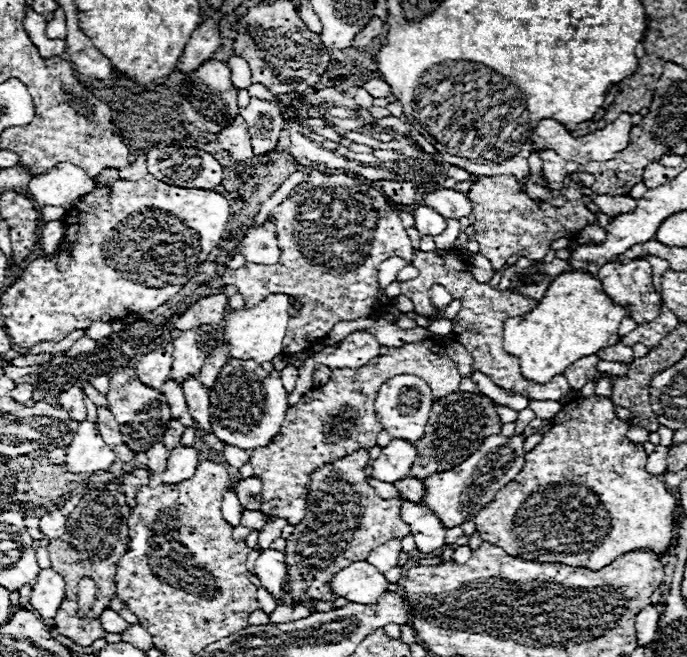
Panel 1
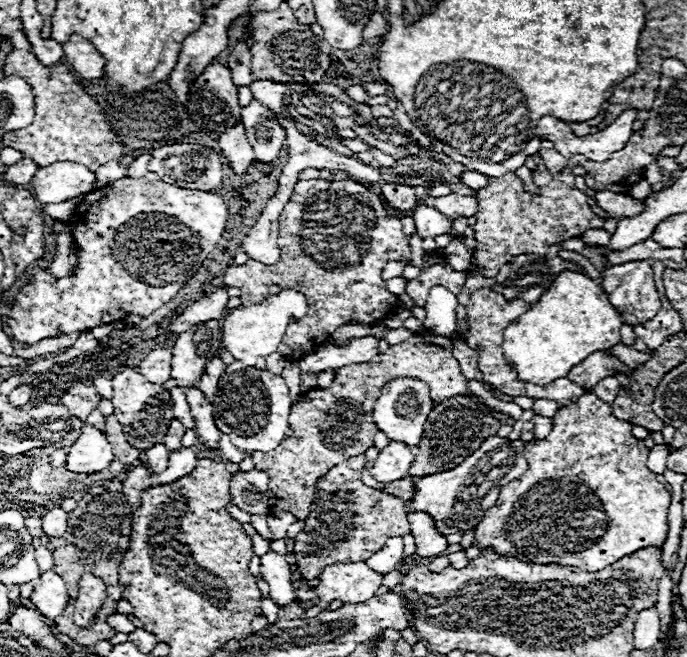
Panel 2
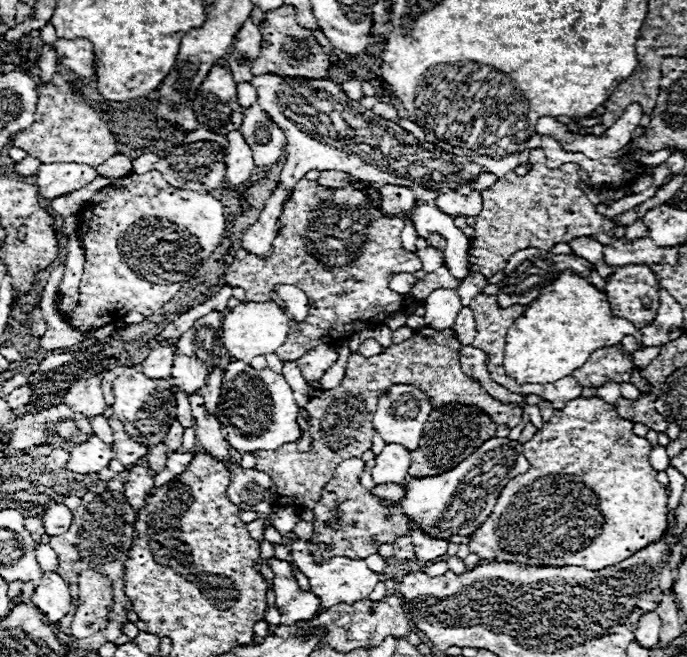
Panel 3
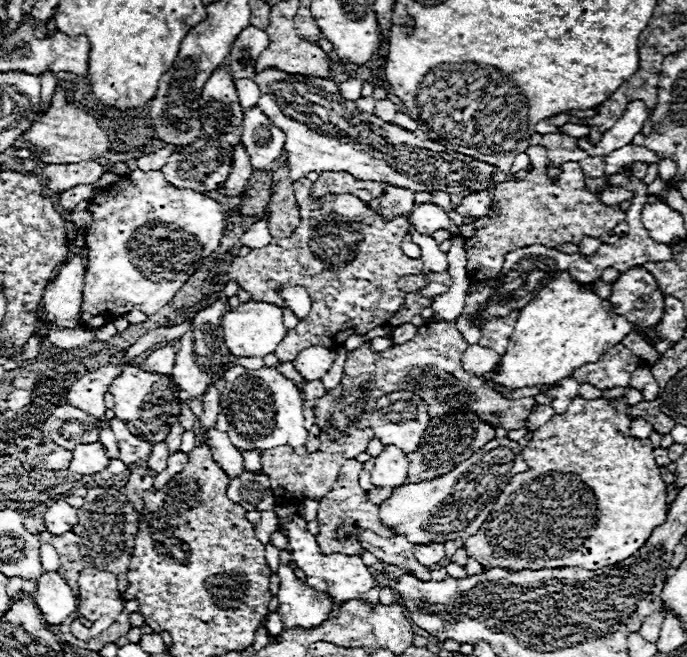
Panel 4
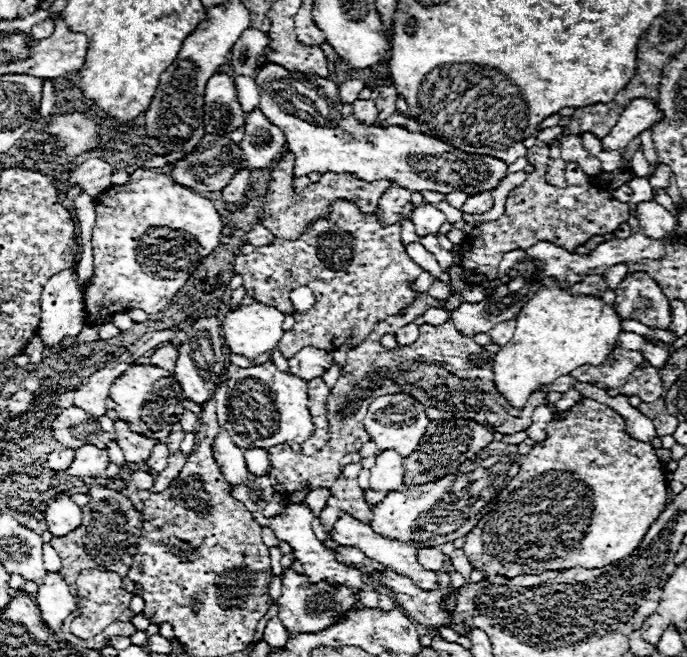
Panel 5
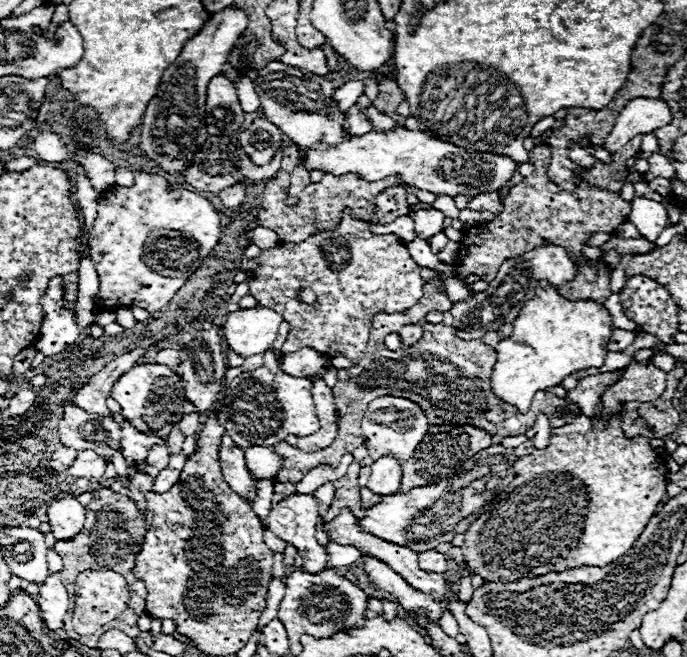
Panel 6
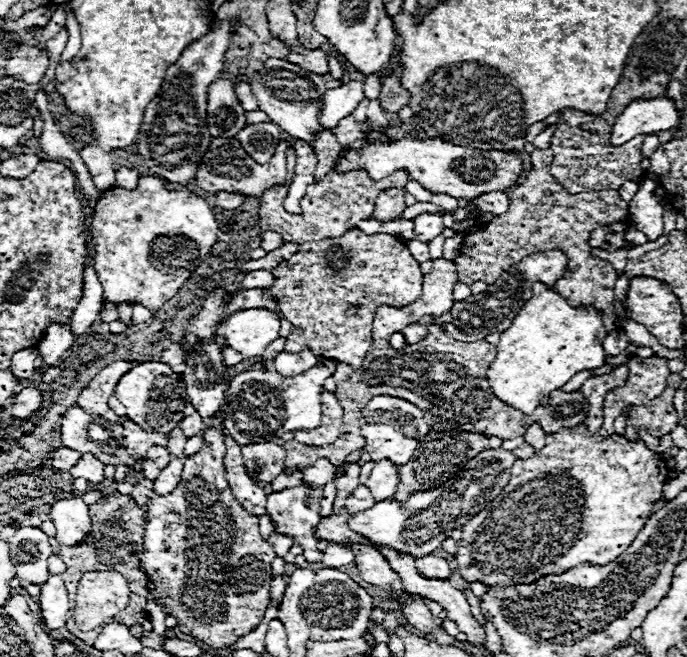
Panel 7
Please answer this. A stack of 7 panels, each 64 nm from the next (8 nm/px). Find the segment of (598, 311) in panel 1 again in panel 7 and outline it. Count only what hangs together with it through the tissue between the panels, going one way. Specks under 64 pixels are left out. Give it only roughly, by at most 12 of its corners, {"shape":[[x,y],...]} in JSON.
{"shape":[[536,282],[496,346],[492,392],[532,414],[604,366],[596,308]]}

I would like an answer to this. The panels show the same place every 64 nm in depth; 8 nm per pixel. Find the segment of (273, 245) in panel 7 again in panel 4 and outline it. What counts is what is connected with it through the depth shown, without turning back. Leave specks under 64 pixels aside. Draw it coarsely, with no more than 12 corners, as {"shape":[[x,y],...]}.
{"shape":[[268,214],[252,224],[242,236],[250,250],[264,248],[272,242]]}

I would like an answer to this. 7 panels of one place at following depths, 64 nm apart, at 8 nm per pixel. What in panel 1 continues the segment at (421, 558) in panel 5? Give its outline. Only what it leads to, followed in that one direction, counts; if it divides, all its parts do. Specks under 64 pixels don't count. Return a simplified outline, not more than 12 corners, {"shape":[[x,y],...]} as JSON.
{"shape":[[402,500],[420,552],[444,546],[446,528],[430,508]]}

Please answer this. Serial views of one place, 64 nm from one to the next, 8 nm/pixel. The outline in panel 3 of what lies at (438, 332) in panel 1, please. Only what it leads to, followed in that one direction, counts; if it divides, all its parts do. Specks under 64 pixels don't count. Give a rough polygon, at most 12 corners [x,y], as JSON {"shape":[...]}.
{"shape":[[456,290],[426,298],[424,324],[452,328],[462,304]]}

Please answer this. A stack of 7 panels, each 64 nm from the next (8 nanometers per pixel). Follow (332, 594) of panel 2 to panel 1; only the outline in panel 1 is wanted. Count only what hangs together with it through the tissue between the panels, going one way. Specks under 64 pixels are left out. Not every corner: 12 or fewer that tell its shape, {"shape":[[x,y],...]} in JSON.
{"shape":[[360,560],[332,578],[350,602],[376,602],[388,590],[384,574]]}

